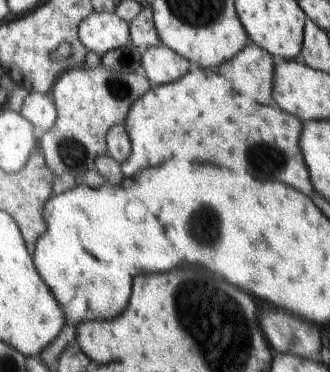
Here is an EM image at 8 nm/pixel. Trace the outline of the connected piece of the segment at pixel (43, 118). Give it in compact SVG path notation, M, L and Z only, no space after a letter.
M29 93L22 103L20 115L24 116L35 127L35 136L38 140L44 133L54 127L56 121L56 107L50 93Z

